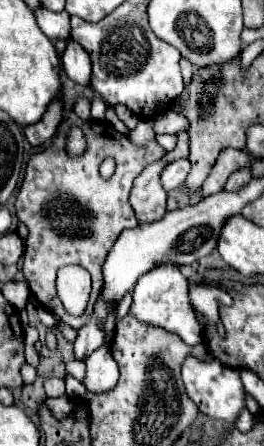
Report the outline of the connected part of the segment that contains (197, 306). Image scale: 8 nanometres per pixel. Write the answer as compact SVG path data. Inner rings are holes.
M194 284L190 286L190 300L196 312L204 314L210 322L218 318L218 306L220 304L230 304L230 296L226 290L216 290L212 286L202 286Z

